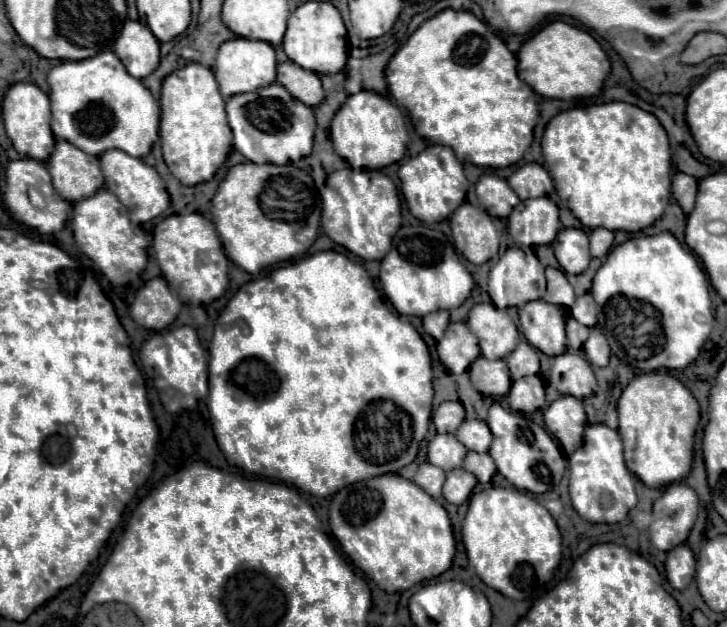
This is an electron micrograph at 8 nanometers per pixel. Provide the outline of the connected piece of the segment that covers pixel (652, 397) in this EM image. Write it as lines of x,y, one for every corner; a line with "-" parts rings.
641,373
623,389
617,411
629,471
649,487
685,479
693,463
693,437
699,423
699,403
691,391
669,373

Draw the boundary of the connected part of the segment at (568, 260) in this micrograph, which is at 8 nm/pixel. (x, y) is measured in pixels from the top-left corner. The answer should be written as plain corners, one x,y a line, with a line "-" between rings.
561,229
557,241
553,241
553,249
559,265
569,275
583,273
591,261
589,237
581,229

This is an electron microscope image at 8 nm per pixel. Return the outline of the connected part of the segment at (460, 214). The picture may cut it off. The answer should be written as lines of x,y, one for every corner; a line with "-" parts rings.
463,203
461,209
453,213
449,223
453,231
455,249
469,263
481,265
497,257
499,235
485,209
475,207
471,203

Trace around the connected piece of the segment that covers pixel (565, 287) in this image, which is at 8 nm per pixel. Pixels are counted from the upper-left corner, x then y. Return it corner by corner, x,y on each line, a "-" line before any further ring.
547,267
547,293
543,295
543,299
553,305
563,305
563,307
573,305
575,293
563,271

